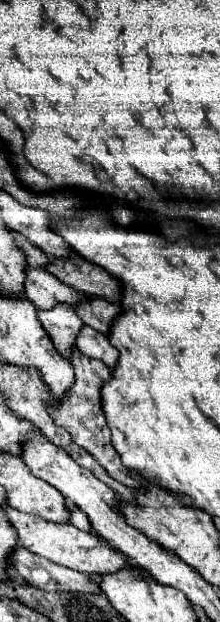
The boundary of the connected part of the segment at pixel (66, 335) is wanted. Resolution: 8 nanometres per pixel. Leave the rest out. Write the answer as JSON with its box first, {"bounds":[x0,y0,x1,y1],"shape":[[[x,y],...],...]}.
{"bounds":[37,304,83,358],"shape":[[[57,304],[51,310],[37,312],[45,332],[49,334],[53,346],[63,354],[63,358],[71,358],[71,346],[75,346],[75,334],[83,326],[83,320],[75,314],[69,304]]]}

